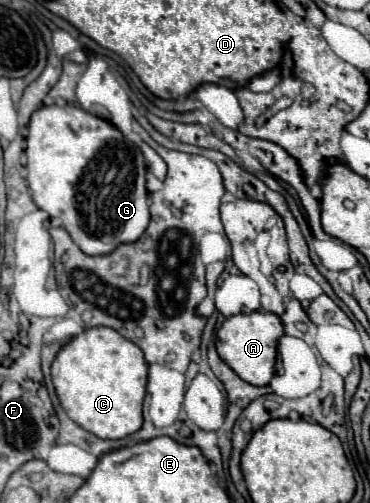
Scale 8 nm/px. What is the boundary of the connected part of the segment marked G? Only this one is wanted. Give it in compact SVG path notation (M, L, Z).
M42 105L36 109L28 123L26 137L26 181L32 193L34 203L44 209L50 217L62 219L62 227L70 233L74 243L86 255L110 253L120 243L136 241L148 221L148 191L146 191L146 165L138 153L124 153L126 139L124 135L108 121L90 115L78 105Z

